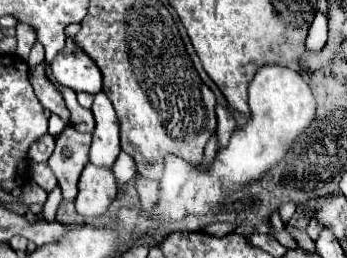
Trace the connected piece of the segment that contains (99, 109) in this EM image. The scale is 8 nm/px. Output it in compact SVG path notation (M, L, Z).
M95 93L91 111L97 121L97 127L93 131L93 143L91 143L91 163L95 167L111 169L121 151L115 109L105 93Z

